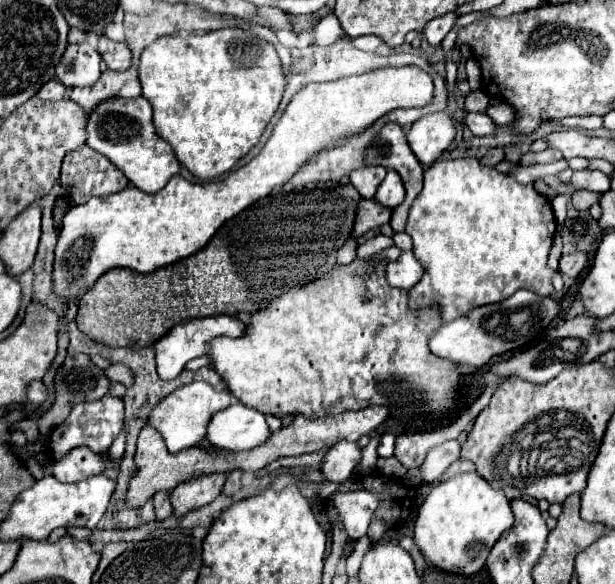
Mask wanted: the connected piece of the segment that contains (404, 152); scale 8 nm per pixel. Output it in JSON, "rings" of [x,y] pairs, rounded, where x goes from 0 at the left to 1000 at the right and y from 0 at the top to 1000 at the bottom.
{"rings":[[[639,209],[623,216],[623,223],[616,226],[616,236],[600,250],[593,271],[597,271],[593,281],[600,281],[600,284],[610,284],[610,281],[613,281],[613,284],[639,288],[642,295],[649,295],[649,301],[652,301],[652,308],[655,308],[655,315],[659,315],[662,336],[659,336],[659,342],[655,342],[646,356],[639,356],[636,387],[639,387],[642,397],[655,397],[655,394],[659,394],[659,380],[662,380],[665,356],[668,356],[675,336],[681,336],[681,329],[685,329],[685,322],[688,322],[688,295],[691,295],[691,291],[688,291],[688,281],[685,281],[681,274],[675,274],[675,264],[668,260],[668,250],[665,250],[665,243],[662,243],[662,233],[659,233],[655,219],[652,219],[649,212],[639,212]]]}

